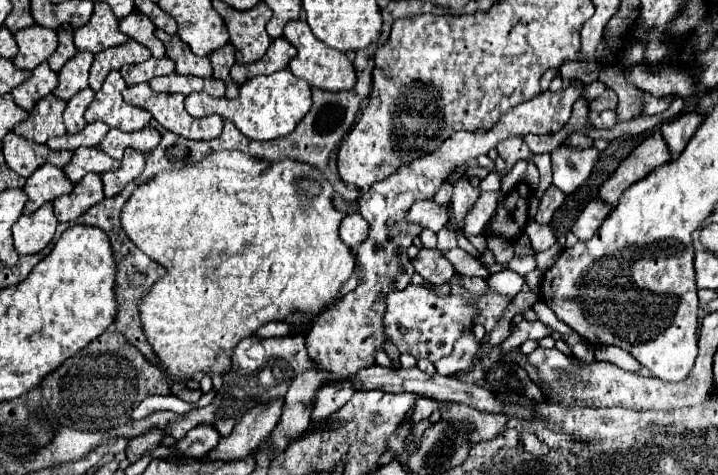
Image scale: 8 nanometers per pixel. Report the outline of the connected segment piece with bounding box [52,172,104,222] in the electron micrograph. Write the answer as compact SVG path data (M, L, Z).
M86 174L78 184L74 184L74 190L66 196L58 196L52 206L58 222L74 222L80 214L84 214L90 206L100 202L104 198L102 192L102 180L100 174Z

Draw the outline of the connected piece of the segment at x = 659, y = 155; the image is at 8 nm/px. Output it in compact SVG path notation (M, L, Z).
M656 130L626 160L622 160L622 164L616 168L616 172L600 188L600 198L604 202L608 202L610 206L616 206L622 192L628 186L646 178L654 168L658 168L660 164L666 164L668 160L670 160L668 146L666 146L662 134L658 134L658 130Z

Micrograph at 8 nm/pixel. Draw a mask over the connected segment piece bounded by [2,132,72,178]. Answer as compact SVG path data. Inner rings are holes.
M14 132L6 134L2 152L4 152L4 158L6 158L8 166L14 172L18 172L20 176L24 176L24 178L28 178L34 170L38 170L42 164L46 164L50 160L52 160L52 164L62 168L72 158L70 150L50 152L48 146L32 142L32 140L26 140L26 138L22 138L22 136L14 134Z

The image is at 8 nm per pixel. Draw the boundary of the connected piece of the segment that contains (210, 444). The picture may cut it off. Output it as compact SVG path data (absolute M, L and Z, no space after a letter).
M196 426L194 430L190 430L190 434L186 434L186 438L176 444L176 450L184 454L184 458L200 458L214 450L220 438L222 436L218 434L218 430L214 430L214 426Z

